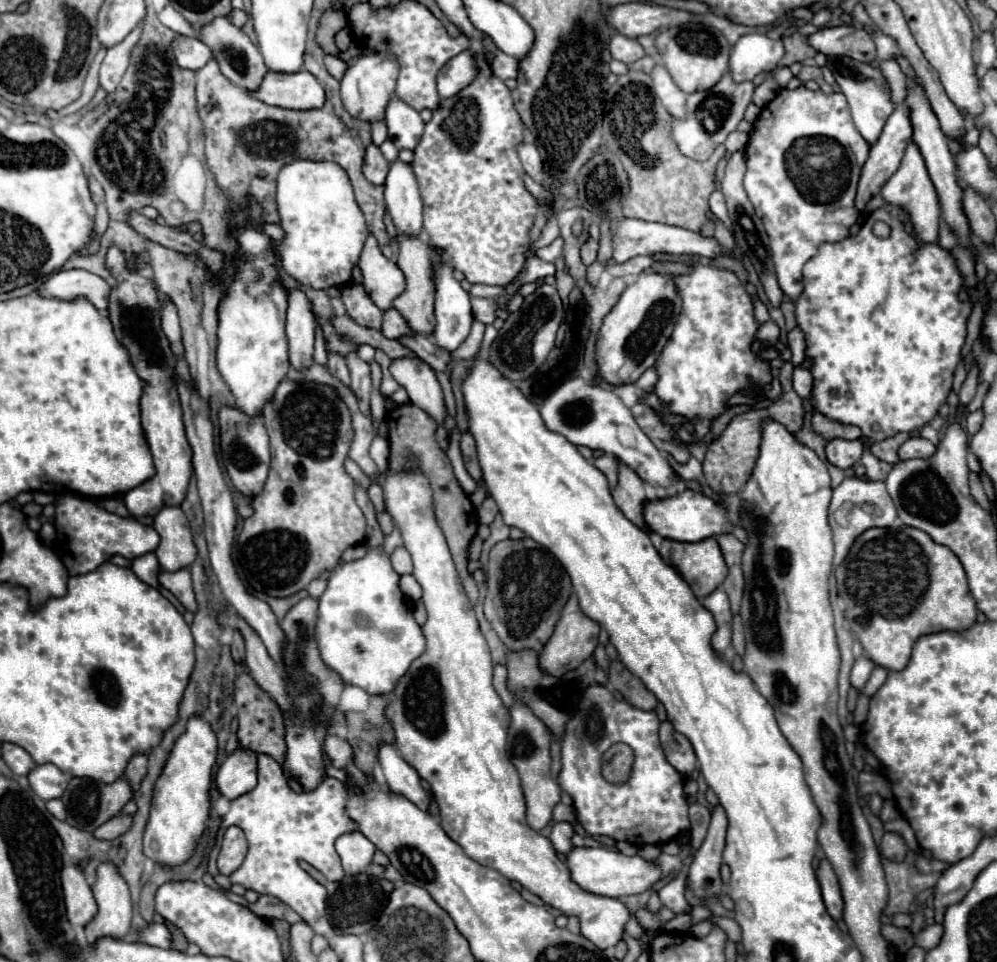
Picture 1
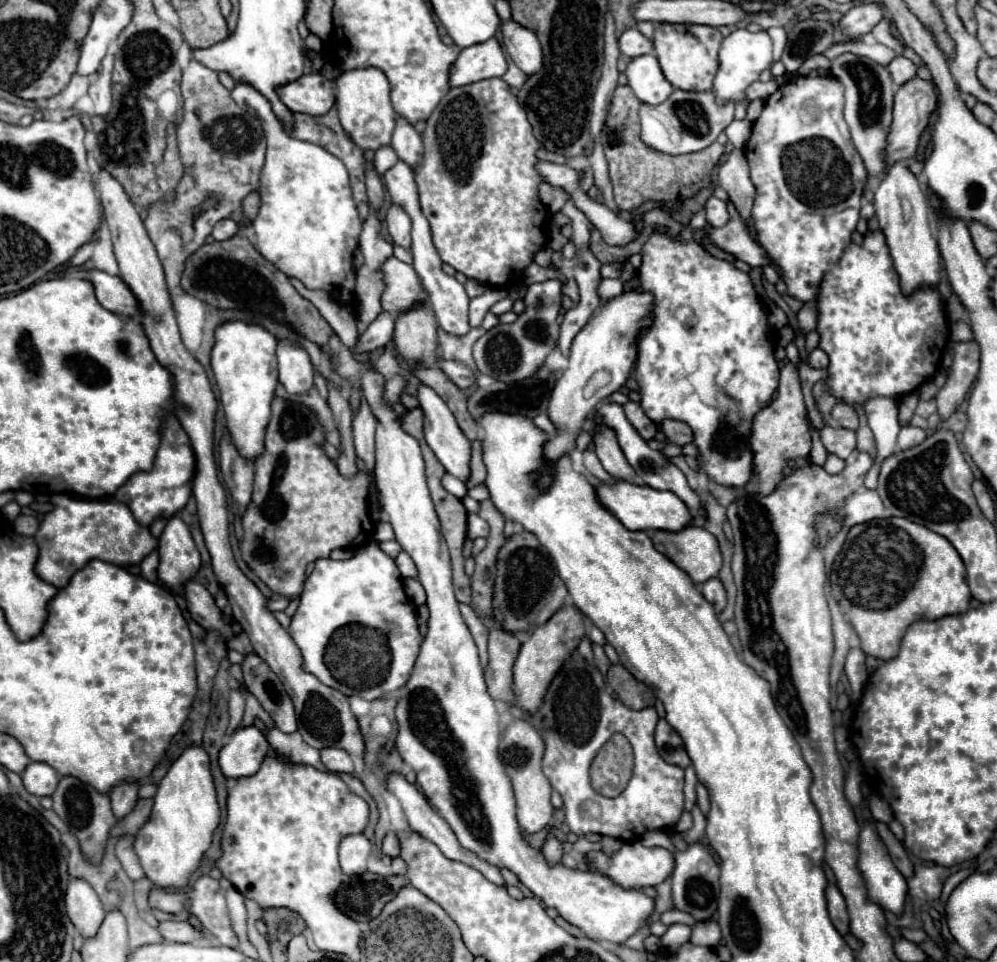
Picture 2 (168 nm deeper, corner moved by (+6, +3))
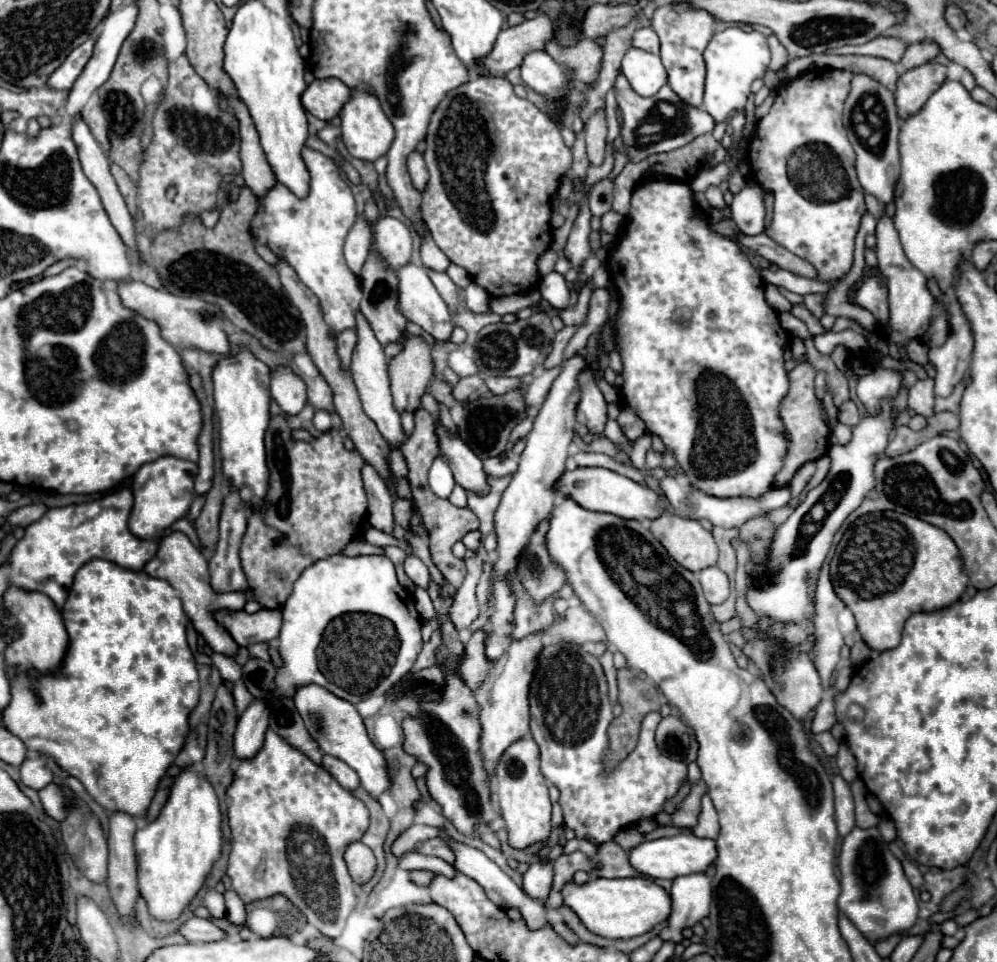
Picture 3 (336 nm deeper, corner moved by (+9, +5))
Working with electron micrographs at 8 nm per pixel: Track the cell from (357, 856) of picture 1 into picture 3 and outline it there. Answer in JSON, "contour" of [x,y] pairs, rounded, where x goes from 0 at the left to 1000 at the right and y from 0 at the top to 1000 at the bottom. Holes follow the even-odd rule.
{"contour":[[[354,875],[348,879],[346,886],[346,894],[352,906],[352,913],[358,919],[366,919],[374,913],[376,902],[378,902],[378,894],[376,888],[372,886],[372,881],[368,881],[364,875]]]}

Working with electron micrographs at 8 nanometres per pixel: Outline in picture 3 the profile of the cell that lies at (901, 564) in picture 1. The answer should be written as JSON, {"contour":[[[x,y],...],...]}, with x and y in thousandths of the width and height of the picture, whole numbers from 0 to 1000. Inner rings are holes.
{"contour":[[[896,530],[866,534],[848,551],[834,584],[834,603],[838,615],[858,638],[864,663],[876,676],[892,676],[900,672],[904,667],[906,649],[914,638],[954,630],[964,622],[972,605],[962,572],[948,551]]]}

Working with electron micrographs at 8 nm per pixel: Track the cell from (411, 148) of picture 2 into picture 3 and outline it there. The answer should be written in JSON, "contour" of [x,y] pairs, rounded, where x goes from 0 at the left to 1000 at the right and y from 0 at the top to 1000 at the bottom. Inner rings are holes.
{"contour":[[[414,158],[408,166],[408,173],[410,173],[410,181],[412,181],[416,198],[426,200],[426,189],[430,187],[430,181],[428,181],[428,173],[424,168],[424,162],[420,158]]]}

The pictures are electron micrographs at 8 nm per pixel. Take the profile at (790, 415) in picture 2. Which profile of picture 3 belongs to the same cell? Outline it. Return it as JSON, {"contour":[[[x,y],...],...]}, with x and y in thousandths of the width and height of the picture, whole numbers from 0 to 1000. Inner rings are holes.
{"contour":[[[803,376],[791,387],[793,403],[791,403],[791,410],[787,412],[787,416],[783,418],[783,435],[787,439],[789,451],[791,451],[791,470],[789,470],[785,489],[779,493],[777,505],[791,503],[795,493],[799,491],[799,486],[803,486],[807,480],[819,478],[831,470],[831,451],[834,449],[831,449],[831,443],[827,441],[827,437],[823,432],[821,416],[817,412],[815,393],[817,393],[817,383],[811,376]]]}

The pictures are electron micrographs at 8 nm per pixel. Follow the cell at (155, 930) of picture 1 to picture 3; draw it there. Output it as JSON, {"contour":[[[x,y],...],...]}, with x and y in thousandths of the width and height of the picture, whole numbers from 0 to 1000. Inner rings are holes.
{"contour":[[[192,954],[188,956],[180,967],[188,979],[216,979],[226,975],[226,969],[218,965],[214,958],[204,954]]]}

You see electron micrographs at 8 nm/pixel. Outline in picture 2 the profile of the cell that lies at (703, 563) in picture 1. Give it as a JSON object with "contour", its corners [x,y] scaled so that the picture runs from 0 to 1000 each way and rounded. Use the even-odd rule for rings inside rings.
{"contour":[[[690,547],[682,553],[660,551],[654,557],[660,574],[668,576],[680,590],[684,590],[696,607],[704,607],[720,599],[724,590],[724,576],[718,559],[700,547]]]}

